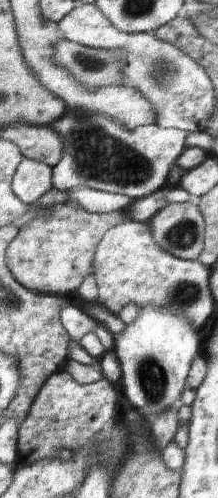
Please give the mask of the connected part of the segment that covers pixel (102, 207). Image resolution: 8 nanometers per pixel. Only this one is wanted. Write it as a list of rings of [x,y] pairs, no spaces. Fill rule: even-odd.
[[[85,186],[70,189],[71,197],[90,212],[127,211],[133,200],[123,194],[104,192]]]

